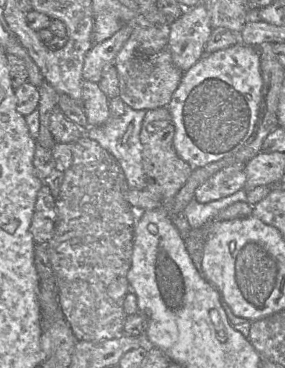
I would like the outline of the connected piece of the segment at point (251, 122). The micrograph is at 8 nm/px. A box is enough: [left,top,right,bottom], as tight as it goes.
[168,43,262,169]

